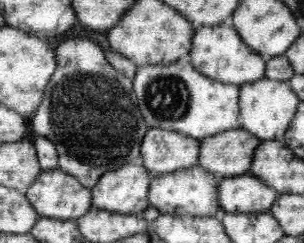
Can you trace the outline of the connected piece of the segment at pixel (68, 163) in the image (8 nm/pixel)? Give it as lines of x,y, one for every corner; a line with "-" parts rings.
68,39
56,49
56,69
44,87
44,95
36,113
28,119
34,133
48,138
58,152
58,165
67,174
79,179
89,190
101,175
140,160
140,145
149,130
137,103
133,80
116,71
106,60
104,49
88,39

